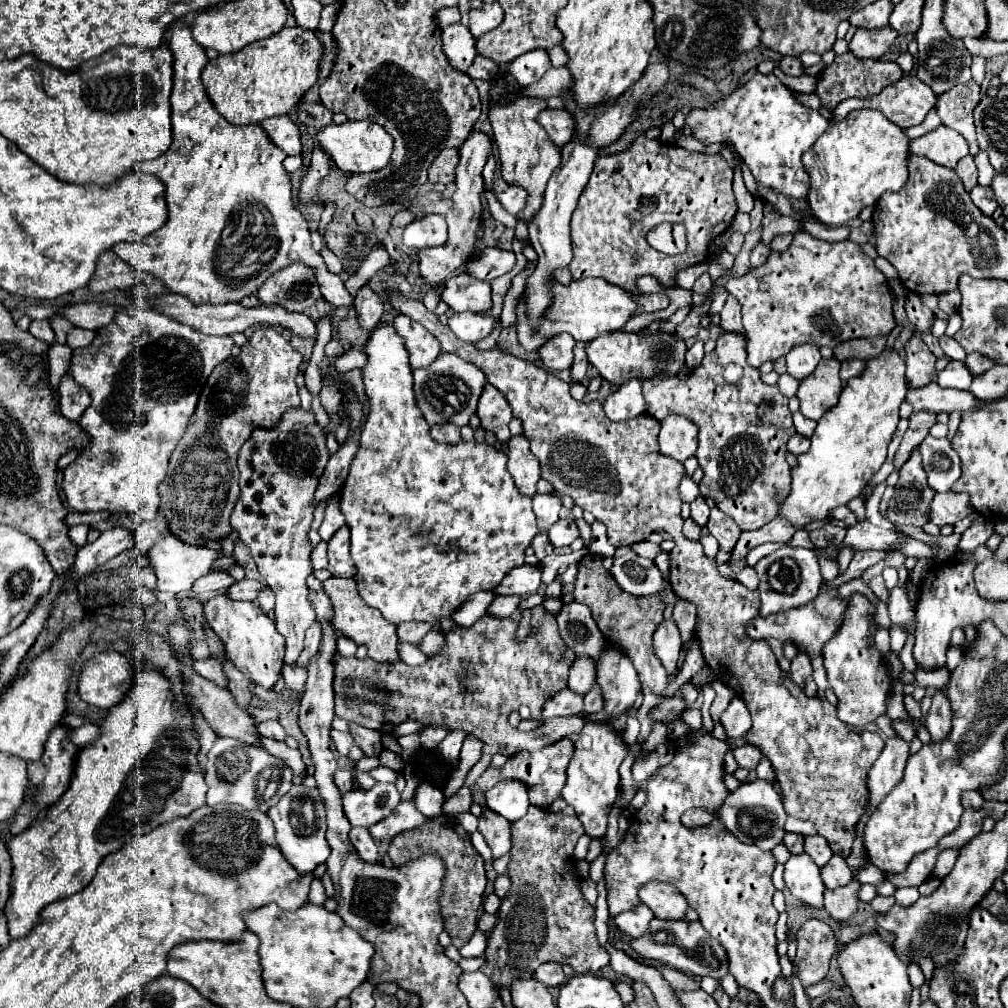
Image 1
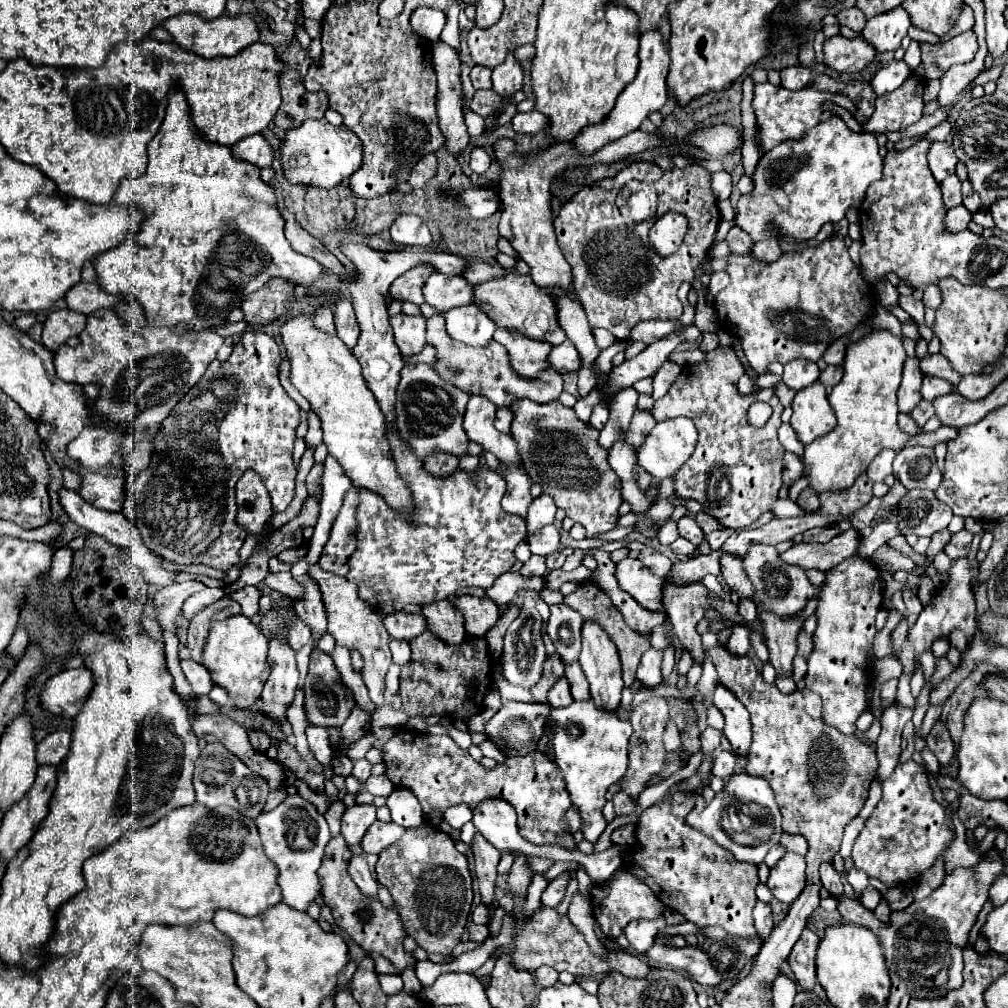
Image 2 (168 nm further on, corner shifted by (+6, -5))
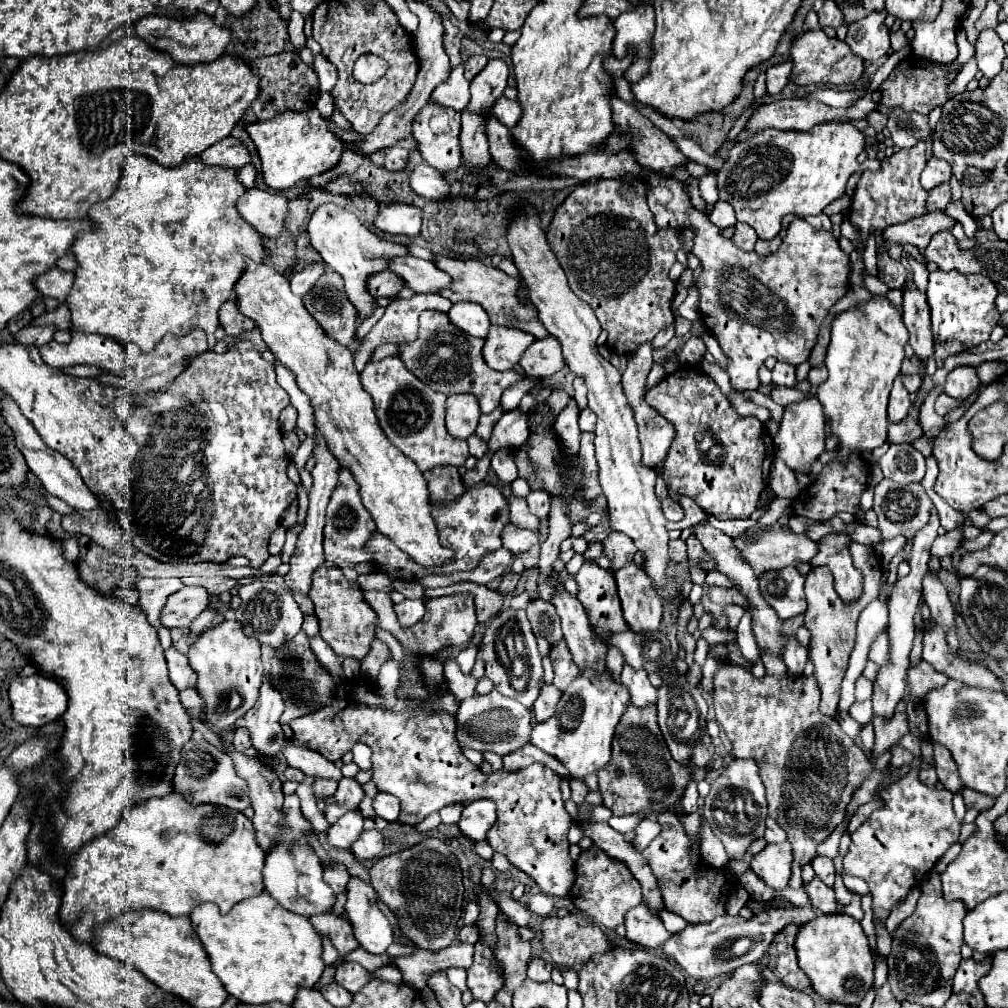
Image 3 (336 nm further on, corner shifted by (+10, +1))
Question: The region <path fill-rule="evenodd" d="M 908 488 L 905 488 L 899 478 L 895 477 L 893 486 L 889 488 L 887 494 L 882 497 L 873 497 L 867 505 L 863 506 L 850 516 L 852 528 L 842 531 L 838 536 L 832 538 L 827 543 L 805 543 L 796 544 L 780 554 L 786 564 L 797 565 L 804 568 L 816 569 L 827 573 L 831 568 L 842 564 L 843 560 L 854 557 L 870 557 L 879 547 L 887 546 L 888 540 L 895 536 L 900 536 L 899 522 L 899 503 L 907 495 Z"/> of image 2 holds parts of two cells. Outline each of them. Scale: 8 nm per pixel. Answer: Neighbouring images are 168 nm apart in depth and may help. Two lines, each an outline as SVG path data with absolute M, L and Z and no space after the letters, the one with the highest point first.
M895 477L893 486L882 497L873 497L850 516L850 522L862 535L862 547L858 557L870 557L879 547L887 546L888 540L900 536L899 503L907 495L899 478Z
M849 528L827 543L796 544L780 554L786 564L804 568L816 569L827 573L831 568L842 564L843 560L858 557L862 547L862 535L857 528Z

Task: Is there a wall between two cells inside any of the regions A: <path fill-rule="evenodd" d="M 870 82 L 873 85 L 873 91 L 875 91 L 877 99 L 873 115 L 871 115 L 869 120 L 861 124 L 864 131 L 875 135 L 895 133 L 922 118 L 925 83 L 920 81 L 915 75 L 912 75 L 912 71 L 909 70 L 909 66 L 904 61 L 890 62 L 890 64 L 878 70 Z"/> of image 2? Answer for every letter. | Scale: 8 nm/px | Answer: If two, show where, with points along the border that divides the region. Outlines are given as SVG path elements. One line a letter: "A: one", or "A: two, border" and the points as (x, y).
A: two, border (911, 74), (899, 87), (883, 92), (877, 97)

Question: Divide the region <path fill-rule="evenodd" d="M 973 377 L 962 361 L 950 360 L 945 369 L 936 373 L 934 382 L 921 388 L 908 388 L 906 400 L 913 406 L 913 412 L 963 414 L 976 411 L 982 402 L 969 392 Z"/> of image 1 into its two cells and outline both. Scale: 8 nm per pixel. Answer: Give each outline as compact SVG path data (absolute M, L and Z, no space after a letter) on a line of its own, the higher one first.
M950 360L945 369L936 373L934 382L939 387L969 390L973 377L974 375L969 373L969 370L965 368L965 364L962 361Z
M935 382L921 388L908 388L906 400L913 406L913 412L963 414L982 407L982 402L969 390L939 387Z

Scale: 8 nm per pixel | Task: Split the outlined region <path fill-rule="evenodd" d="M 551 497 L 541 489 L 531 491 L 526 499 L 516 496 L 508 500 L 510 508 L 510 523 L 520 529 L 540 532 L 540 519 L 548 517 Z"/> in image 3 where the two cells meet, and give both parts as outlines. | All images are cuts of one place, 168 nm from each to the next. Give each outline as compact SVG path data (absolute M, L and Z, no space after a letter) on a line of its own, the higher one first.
M541 489L531 491L527 496L526 501L530 514L534 514L535 517L540 519L548 517L551 501L549 493Z
M516 496L510 497L508 500L510 508L510 523L520 529L532 531L532 533L540 532L540 518L530 514L526 499L520 499Z

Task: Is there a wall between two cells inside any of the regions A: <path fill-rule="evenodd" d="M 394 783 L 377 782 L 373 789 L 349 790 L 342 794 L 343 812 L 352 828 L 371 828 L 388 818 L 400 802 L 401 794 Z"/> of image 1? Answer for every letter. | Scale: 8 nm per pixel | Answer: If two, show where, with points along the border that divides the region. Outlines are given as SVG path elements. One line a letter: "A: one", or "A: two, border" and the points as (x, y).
A: one

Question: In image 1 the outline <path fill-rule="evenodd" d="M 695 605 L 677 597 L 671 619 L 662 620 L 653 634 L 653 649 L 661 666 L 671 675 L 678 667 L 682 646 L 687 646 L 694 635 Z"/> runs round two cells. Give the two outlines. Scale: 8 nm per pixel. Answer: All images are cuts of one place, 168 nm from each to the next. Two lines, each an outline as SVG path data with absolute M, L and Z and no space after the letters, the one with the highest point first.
M677 597L677 604L674 606L672 618L680 633L682 646L687 646L688 641L694 635L693 630L696 622L695 605Z
M673 618L662 620L653 634L653 649L661 666L671 675L678 667L682 640Z

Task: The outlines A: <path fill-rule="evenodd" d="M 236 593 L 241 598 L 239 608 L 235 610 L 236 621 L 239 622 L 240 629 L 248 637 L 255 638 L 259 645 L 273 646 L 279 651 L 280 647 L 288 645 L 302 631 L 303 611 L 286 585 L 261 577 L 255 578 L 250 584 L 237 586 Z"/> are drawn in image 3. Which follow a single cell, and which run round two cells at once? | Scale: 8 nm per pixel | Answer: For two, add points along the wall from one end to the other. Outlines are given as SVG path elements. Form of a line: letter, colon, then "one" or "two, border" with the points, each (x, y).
A: one

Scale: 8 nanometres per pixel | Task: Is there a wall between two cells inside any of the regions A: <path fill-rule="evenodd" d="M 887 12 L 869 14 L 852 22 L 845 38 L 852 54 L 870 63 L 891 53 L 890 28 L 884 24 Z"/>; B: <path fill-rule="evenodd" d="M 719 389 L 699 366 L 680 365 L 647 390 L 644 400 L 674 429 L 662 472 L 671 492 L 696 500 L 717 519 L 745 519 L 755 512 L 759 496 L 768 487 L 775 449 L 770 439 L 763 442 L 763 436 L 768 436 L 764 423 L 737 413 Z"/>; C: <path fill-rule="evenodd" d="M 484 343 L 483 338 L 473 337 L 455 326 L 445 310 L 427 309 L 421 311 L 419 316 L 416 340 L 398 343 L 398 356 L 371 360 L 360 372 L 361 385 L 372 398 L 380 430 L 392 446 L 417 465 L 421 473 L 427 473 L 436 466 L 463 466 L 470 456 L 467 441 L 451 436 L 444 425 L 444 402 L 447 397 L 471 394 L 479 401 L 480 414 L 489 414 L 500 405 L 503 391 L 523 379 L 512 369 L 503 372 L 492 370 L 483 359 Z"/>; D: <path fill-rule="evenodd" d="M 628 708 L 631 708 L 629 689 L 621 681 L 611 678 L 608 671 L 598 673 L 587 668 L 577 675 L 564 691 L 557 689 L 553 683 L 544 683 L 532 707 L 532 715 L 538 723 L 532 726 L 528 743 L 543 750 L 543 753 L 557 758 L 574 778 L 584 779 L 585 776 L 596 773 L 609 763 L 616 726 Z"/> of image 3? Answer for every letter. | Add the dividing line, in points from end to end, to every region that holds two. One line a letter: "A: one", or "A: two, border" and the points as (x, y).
A: one
B: one
C: two, border (398, 356), (402, 363), (420, 381), (436, 392), (448, 396)
D: two, border (562, 691), (556, 704), (555, 712), (546, 720), (538, 723)

